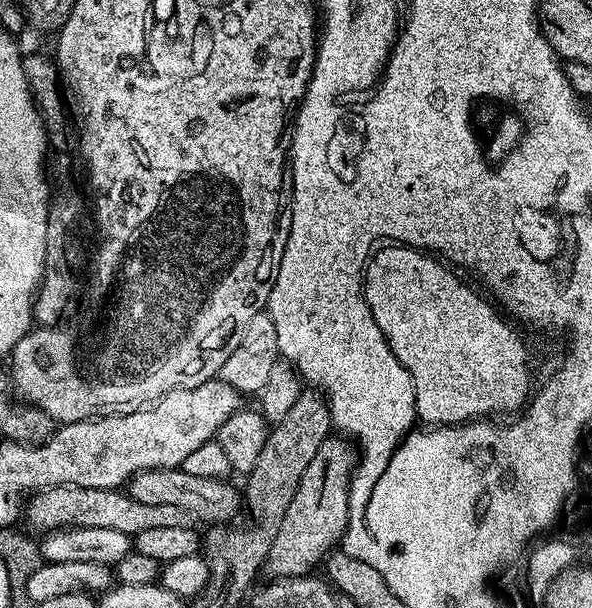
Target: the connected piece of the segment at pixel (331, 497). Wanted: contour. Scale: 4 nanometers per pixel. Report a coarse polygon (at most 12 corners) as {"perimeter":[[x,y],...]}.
{"perimeter":[[320,443],[268,551],[305,577],[345,537],[356,449]]}

